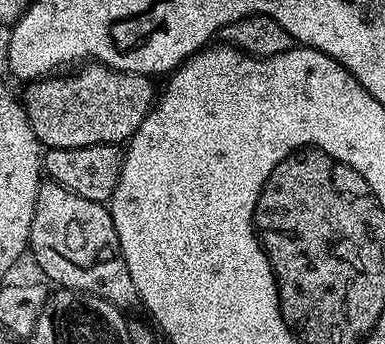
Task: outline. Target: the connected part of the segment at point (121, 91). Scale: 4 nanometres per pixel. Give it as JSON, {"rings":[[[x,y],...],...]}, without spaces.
{"rings":[[[86,62],[69,74],[55,74],[45,80],[25,85],[24,107],[26,117],[36,134],[38,143],[46,148],[75,148],[93,144],[125,145],[136,134],[140,122],[150,113],[156,103],[155,81],[140,72],[121,72],[106,64]]]}

